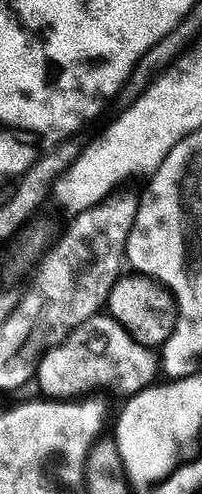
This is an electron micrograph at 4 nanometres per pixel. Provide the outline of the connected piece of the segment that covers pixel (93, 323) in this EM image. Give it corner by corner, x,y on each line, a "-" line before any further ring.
101,313
88,318
76,331
69,333
57,347
45,353
44,359
38,365
36,381
46,389
45,394
54,399
76,399
95,392
97,390
95,388
98,386
116,386
124,391
123,394
129,395
138,393
153,384
157,380
160,370
160,355
155,348
139,343
113,316
109,313

